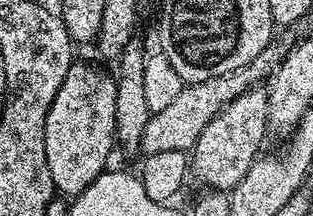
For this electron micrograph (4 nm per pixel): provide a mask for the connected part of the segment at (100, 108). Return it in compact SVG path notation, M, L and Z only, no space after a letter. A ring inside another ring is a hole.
M71 62L44 127L48 171L59 194L78 196L105 172L108 155L116 143L116 85L117 80L100 68L90 63Z

